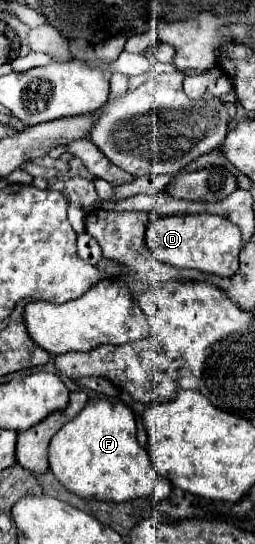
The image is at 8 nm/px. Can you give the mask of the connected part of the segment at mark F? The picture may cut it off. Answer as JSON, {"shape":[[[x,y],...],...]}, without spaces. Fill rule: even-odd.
{"shape":[[[90,398],[86,406],[80,410],[80,414],[56,432],[56,436],[50,442],[48,462],[50,472],[58,478],[58,482],[80,498],[126,502],[140,496],[152,496],[156,500],[164,500],[172,490],[172,486],[154,470],[148,450],[142,448],[136,440],[136,420],[132,410],[122,402],[112,402],[106,398]]]}

